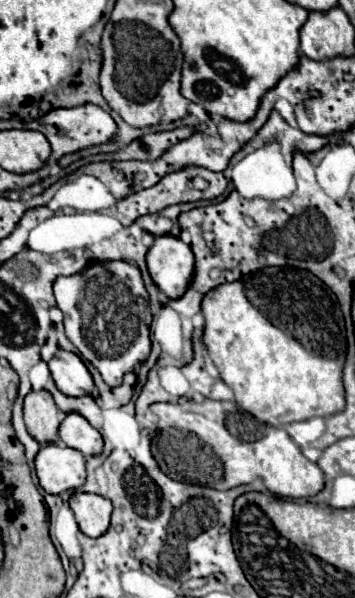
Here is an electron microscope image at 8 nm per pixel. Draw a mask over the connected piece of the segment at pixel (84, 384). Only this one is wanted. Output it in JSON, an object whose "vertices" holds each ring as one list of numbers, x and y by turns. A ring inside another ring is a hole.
{"vertices":[[58,348,52,362,50,362,50,368,64,378,62,382,56,382,56,386,66,396,90,394,90,390,94,386,92,376,90,376,84,360,80,356,76,356,74,352]]}

